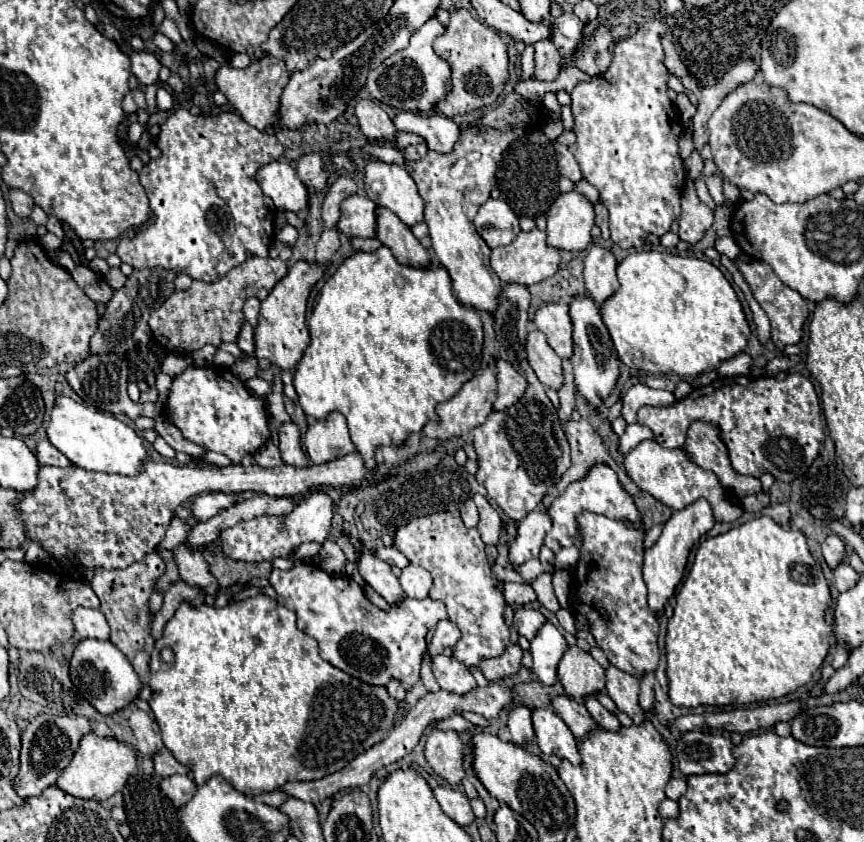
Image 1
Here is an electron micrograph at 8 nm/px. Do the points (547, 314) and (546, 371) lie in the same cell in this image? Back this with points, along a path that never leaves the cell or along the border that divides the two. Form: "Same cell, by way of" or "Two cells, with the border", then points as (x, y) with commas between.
Two cells, with the border (532, 327), (546, 335), (552, 350), (563, 359)

